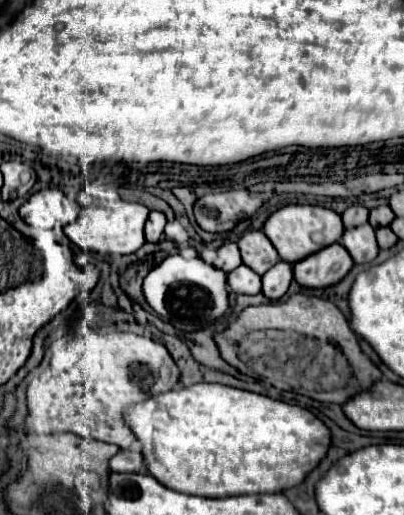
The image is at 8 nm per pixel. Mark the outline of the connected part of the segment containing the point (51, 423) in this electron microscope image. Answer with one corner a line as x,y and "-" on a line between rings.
83,327
45,349
45,357
29,387
31,415
27,427
39,435
75,433
129,449
137,439
125,423
127,407
173,391
177,383
179,367
161,343
133,333
107,333

